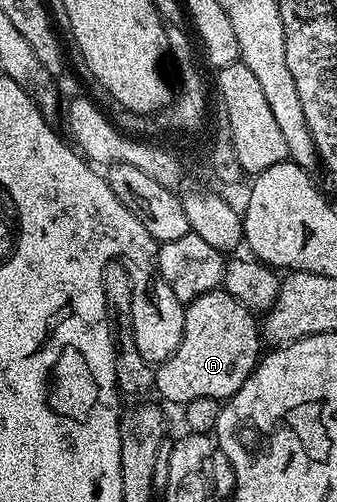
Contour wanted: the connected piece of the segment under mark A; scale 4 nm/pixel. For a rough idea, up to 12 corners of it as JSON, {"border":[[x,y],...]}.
{"border":[[224,290],[185,305],[157,365],[170,404],[225,401],[254,373],[260,324]]}

